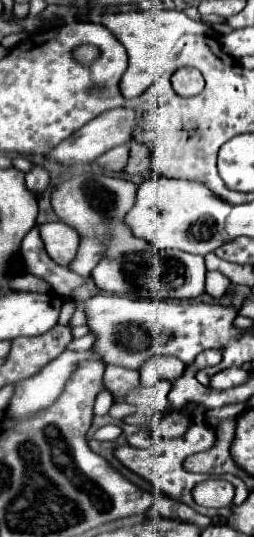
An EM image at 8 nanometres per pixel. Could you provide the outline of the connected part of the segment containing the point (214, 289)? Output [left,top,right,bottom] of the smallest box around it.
[206,271,230,301]

